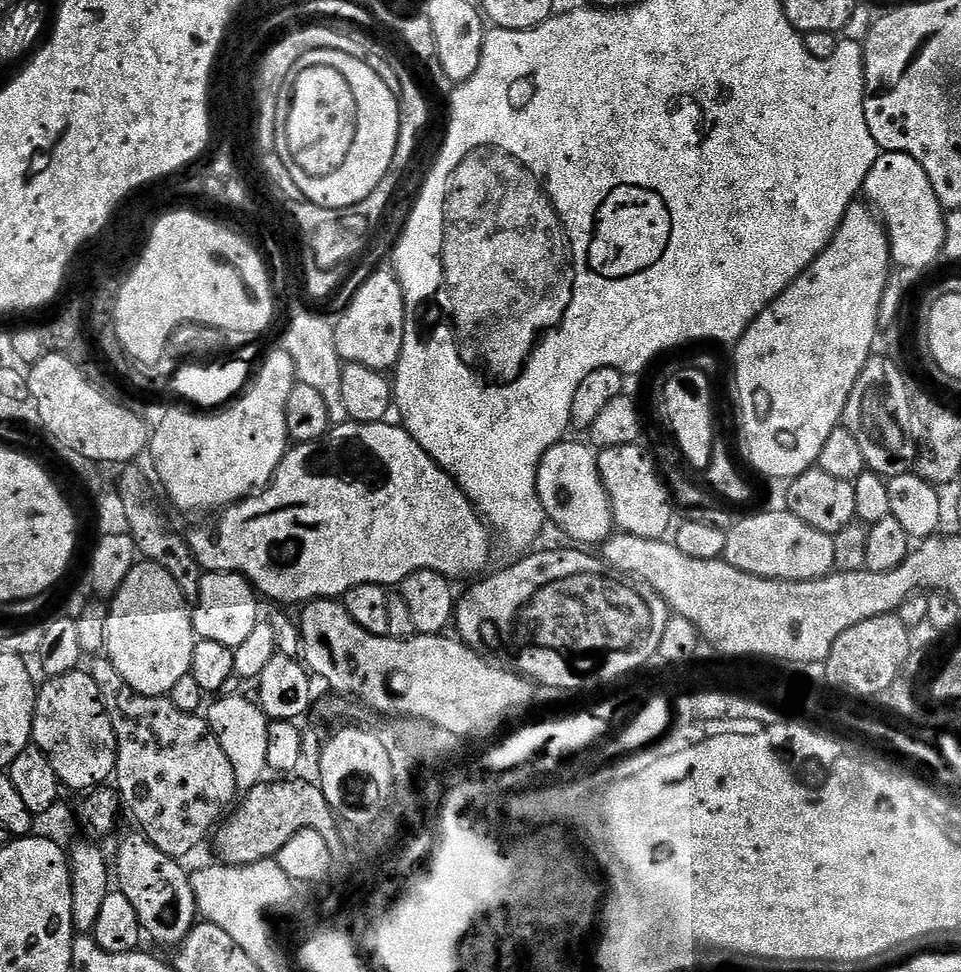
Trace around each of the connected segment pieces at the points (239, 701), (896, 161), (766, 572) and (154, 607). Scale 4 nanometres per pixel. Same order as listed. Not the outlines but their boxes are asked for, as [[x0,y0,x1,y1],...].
[[206,694,269,790],[862,152,944,272],[723,510,836,580],[106,562,197,696]]

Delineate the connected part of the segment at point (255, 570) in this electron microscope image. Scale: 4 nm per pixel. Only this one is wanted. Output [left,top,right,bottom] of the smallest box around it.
[186,422,493,606]

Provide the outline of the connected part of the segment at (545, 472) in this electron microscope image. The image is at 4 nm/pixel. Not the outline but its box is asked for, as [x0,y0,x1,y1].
[536,443,614,546]

